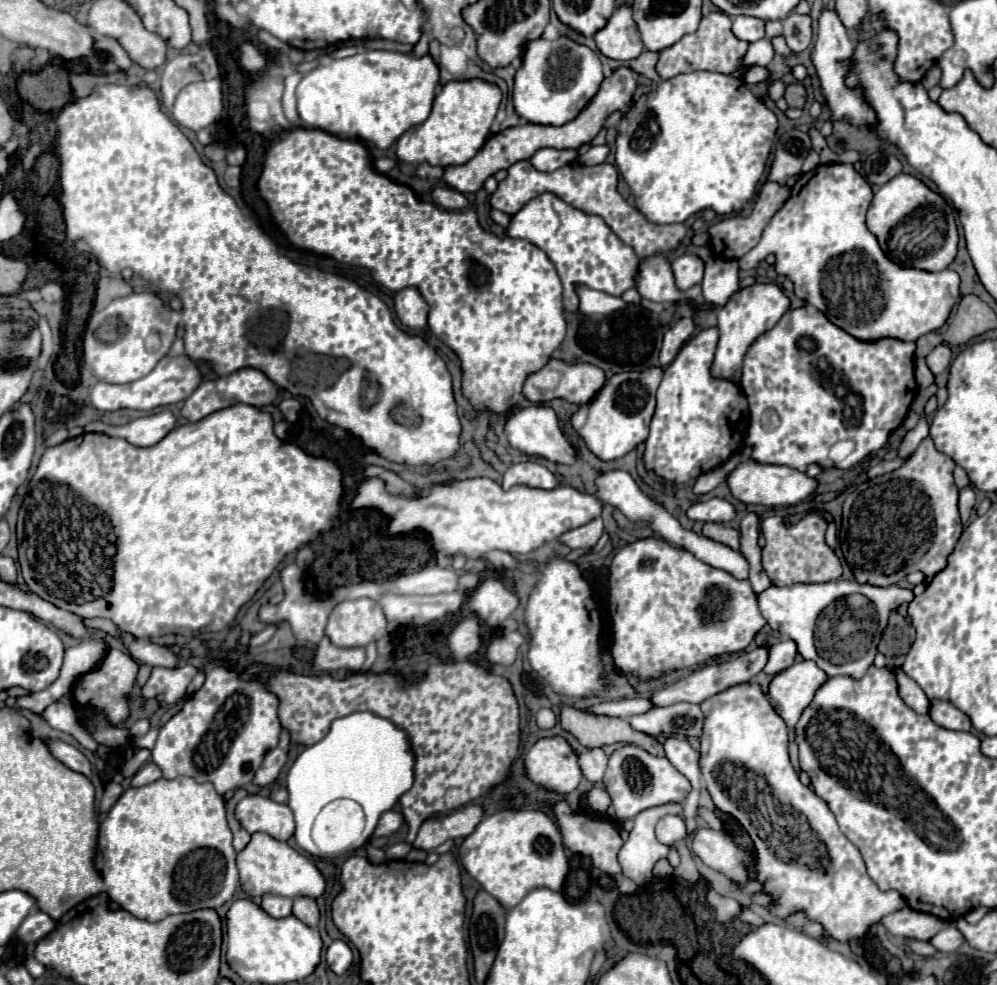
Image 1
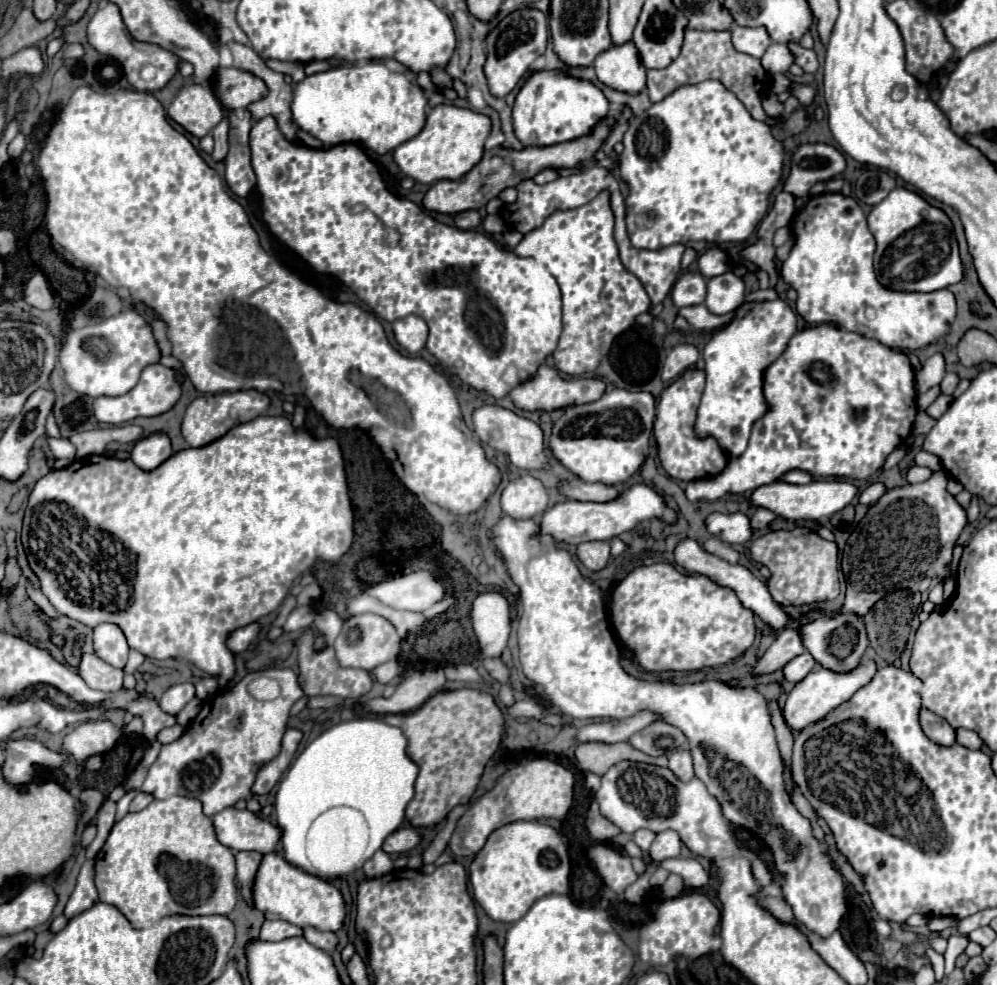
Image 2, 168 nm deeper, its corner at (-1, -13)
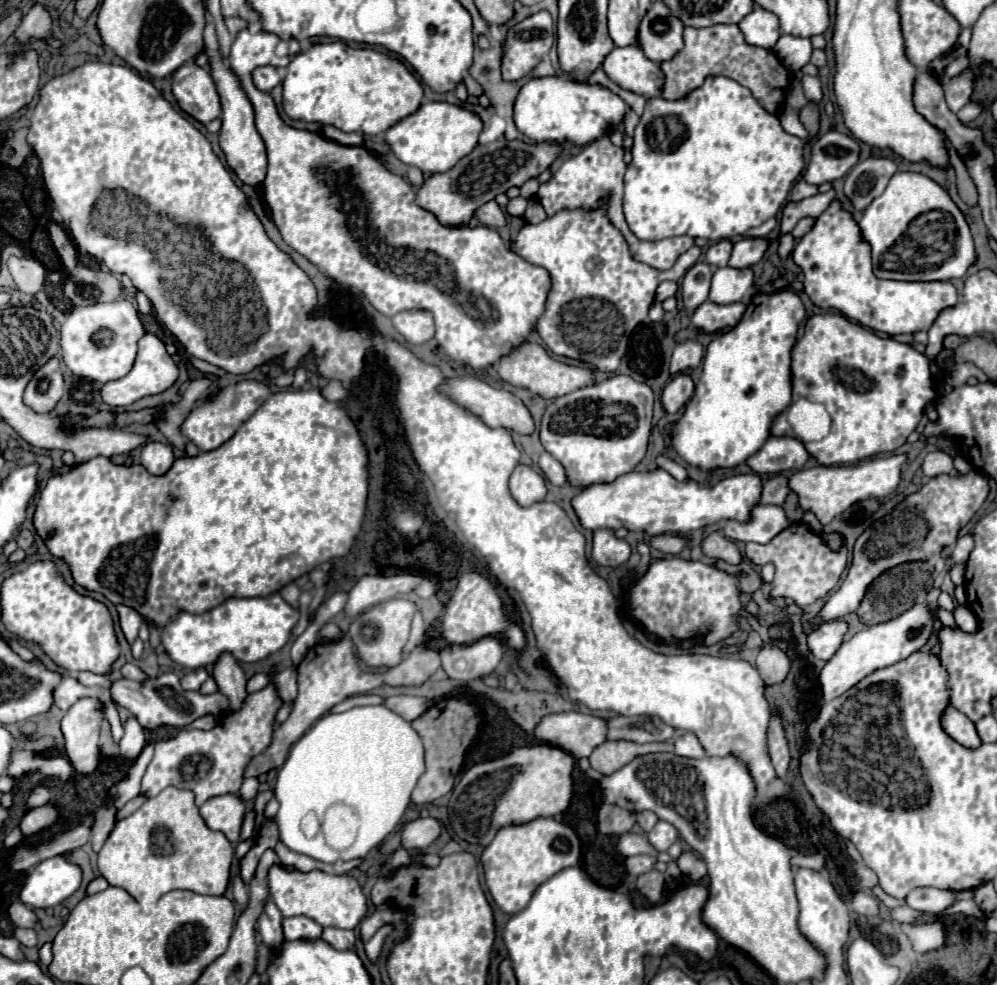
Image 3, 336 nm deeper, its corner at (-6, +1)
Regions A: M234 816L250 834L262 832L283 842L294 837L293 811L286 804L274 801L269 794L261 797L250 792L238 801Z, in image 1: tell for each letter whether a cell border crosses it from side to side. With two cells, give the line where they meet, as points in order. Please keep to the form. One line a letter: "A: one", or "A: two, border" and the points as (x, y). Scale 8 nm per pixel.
A: one

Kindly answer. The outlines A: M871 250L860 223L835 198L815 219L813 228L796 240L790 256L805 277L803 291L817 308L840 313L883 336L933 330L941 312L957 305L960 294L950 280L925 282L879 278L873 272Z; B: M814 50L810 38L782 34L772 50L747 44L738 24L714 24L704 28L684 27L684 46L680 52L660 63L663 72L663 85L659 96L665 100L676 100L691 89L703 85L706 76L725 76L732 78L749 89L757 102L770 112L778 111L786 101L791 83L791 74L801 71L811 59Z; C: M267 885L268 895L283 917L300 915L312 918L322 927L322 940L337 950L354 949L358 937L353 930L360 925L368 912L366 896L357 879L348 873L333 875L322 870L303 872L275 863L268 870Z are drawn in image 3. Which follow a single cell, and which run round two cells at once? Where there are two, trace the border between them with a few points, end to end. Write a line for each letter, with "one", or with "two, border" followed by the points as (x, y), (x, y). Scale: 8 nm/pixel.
A: one
B: two, border (772, 50), (778, 60), (791, 73)
C: two, border (322, 927), (330, 925), (352, 930)

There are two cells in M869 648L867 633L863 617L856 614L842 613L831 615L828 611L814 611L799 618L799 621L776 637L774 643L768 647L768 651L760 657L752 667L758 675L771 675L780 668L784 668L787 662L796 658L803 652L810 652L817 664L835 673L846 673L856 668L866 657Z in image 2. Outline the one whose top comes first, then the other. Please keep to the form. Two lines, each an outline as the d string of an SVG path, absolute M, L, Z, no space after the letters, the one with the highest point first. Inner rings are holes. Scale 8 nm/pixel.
M816 610L803 615L795 624L799 625L802 643L805 646L806 651L810 652L816 663L823 666L823 668L832 670L835 673L850 672L850 670L856 668L856 666L866 657L865 653L869 648L869 643L863 617L847 613L831 615L828 611Z
M794 623L785 627L776 637L768 651L756 661L752 673L771 675L803 652L806 652L806 648L802 643L799 625Z

